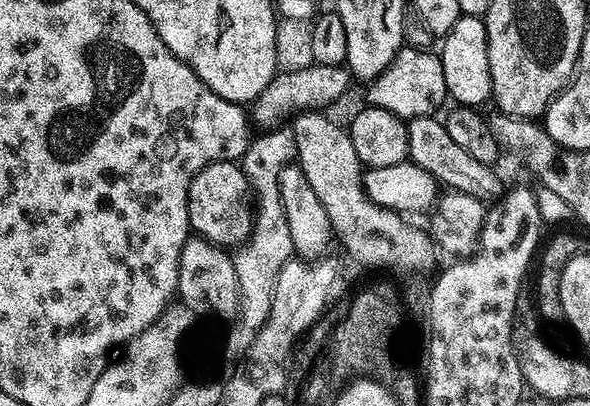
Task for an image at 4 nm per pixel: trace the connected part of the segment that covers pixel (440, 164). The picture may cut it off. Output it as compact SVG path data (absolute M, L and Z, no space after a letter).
M429 116L426 118L407 119L408 128L408 158L418 168L426 168L430 176L436 178L441 187L448 190L457 190L463 194L473 194L475 198L481 200L495 200L502 193L500 178L495 174L493 167L485 162L474 160L470 152L466 152L454 141L447 125L443 121L439 122L439 117Z

